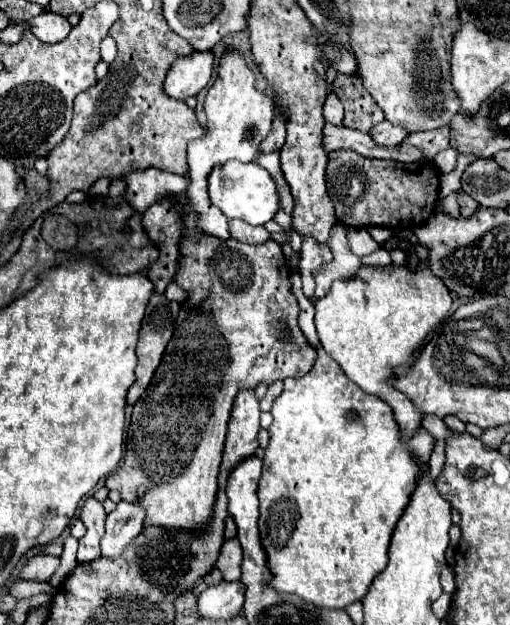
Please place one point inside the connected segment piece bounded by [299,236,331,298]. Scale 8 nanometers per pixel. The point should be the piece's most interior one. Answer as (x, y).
(314, 254)

